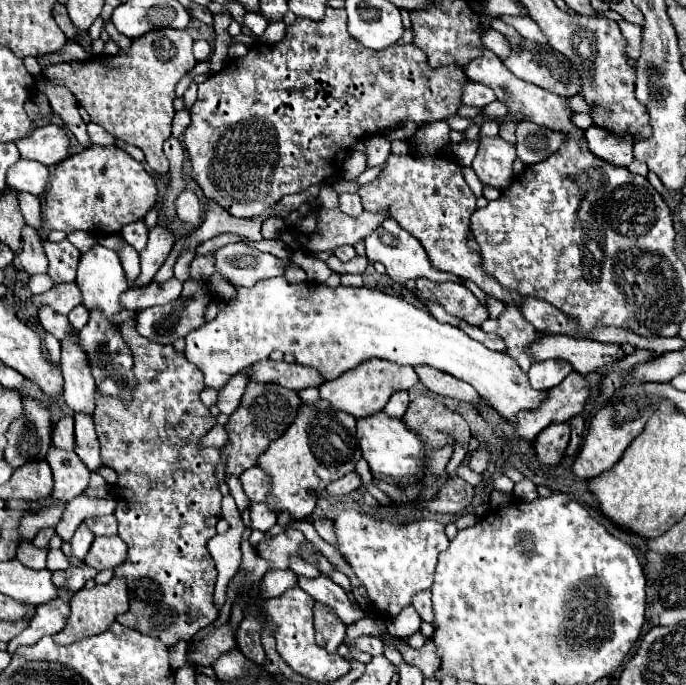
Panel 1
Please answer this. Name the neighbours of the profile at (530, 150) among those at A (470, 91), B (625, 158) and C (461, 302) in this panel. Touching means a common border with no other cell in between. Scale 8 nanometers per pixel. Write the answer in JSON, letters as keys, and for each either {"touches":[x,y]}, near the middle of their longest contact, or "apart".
{"A":"apart","B":"apart","C":"apart"}

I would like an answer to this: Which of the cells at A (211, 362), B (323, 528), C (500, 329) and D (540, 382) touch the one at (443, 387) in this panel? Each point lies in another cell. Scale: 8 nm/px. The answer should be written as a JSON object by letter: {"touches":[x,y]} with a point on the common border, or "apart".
{"A":{"touches":[453,376]},"B":"apart","C":"apart","D":"apart"}

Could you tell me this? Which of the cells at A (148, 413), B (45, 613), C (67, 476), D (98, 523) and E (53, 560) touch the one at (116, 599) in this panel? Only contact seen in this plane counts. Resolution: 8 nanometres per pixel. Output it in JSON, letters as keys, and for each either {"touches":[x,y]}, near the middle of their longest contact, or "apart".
{"A":{"touches":[127,595]},"B":{"touches":[66,621]},"C":"apart","D":"apart","E":"apart"}

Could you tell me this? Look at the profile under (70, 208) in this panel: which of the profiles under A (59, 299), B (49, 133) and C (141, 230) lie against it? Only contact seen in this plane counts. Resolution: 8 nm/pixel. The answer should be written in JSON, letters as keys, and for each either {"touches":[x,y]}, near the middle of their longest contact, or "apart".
{"A":"apart","B":{"touches":[60,161]},"C":{"touches":[130,223]}}

